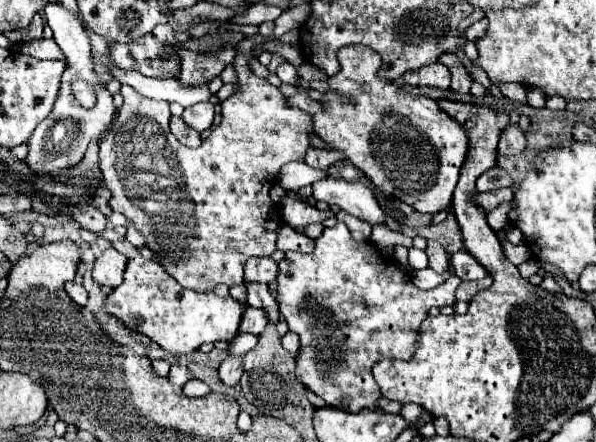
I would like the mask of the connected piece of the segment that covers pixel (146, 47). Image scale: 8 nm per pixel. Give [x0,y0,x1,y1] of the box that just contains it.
[92,33,182,85]

